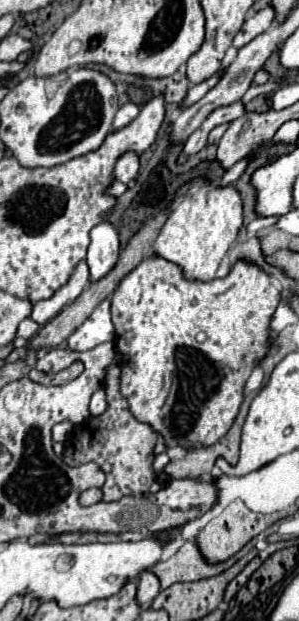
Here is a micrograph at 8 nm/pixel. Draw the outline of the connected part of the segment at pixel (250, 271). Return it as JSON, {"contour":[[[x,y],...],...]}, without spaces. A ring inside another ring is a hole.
{"contour":[[[152,254],[120,280],[110,298],[116,350],[124,354],[120,390],[130,404],[130,412],[162,434],[168,448],[178,444],[208,446],[230,430],[244,398],[246,380],[258,366],[258,358],[264,358],[270,350],[270,322],[282,296],[270,284],[268,274],[248,260],[238,260],[224,280],[214,278],[210,282],[190,282],[182,270],[174,268],[180,266]],[[200,332],[206,334],[204,342],[196,340]]]}

